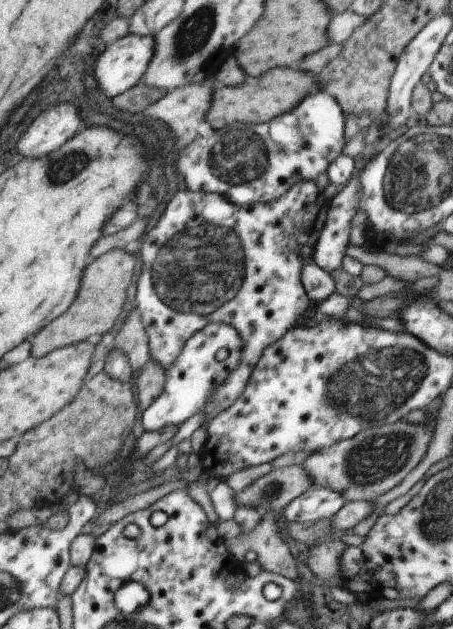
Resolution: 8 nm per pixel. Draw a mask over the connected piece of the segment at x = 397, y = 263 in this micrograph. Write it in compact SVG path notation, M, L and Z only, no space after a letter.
M347 245L345 256L349 256L362 265L376 265L381 267L386 275L405 281L411 284L412 282L420 282L422 277L429 277L437 273L437 267L433 264L424 261L419 256L404 256L396 254L387 254L384 252L370 253L362 246Z

